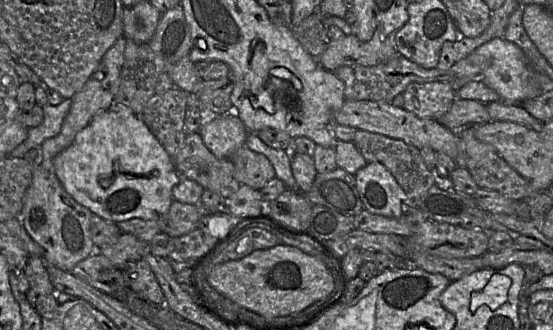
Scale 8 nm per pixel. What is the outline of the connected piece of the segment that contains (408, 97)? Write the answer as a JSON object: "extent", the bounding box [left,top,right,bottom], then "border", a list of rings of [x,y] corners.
{"extent":[402,81,457,120],"border":[[[438,81],[411,83],[402,95],[405,110],[433,120],[439,120],[457,98],[452,85]]]}

